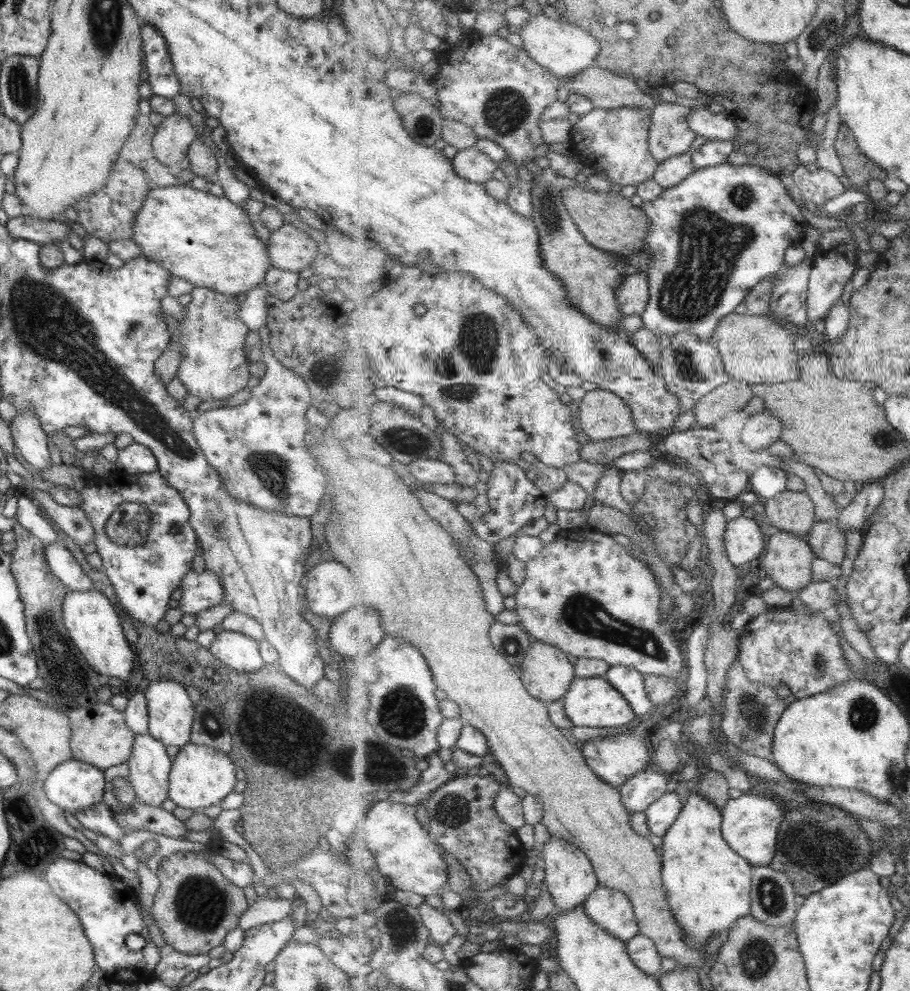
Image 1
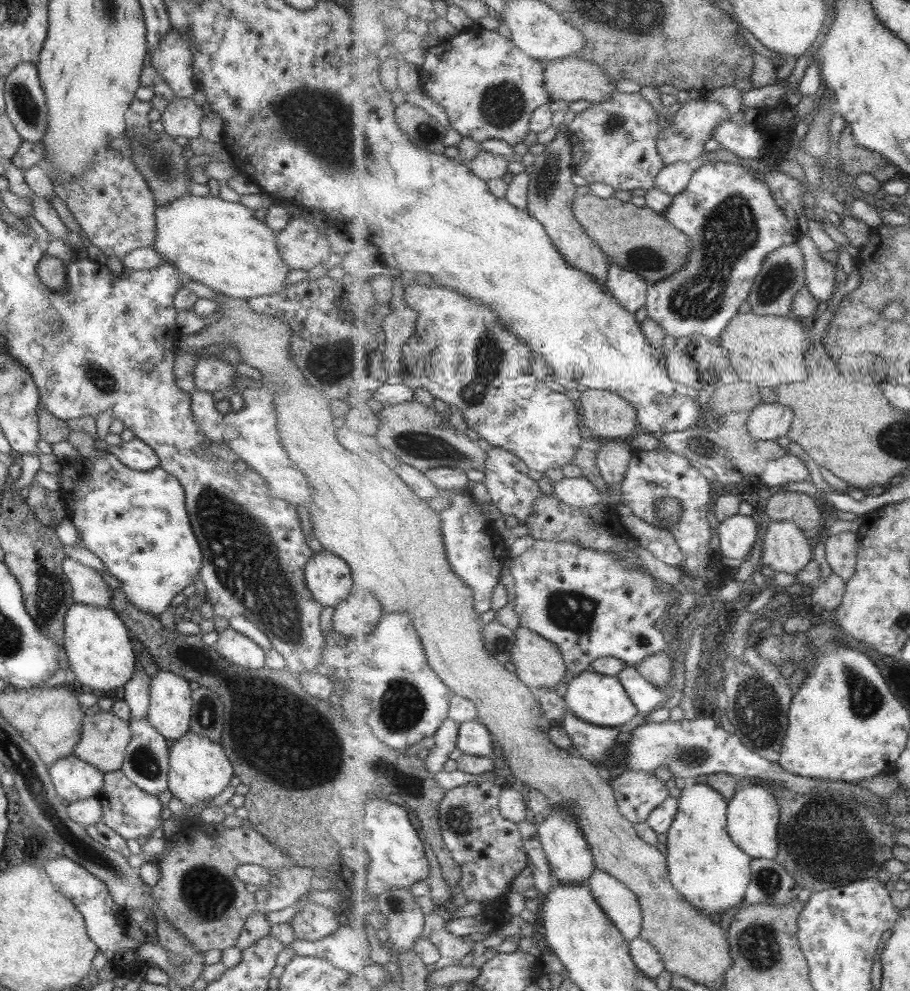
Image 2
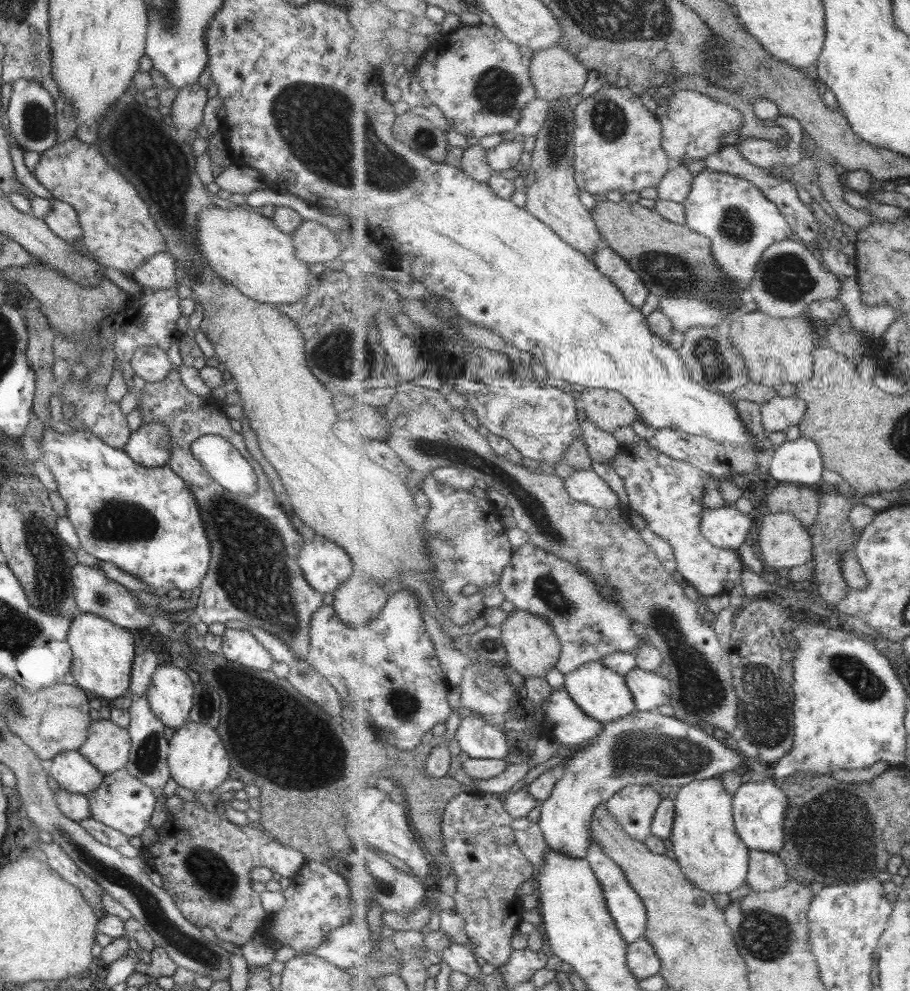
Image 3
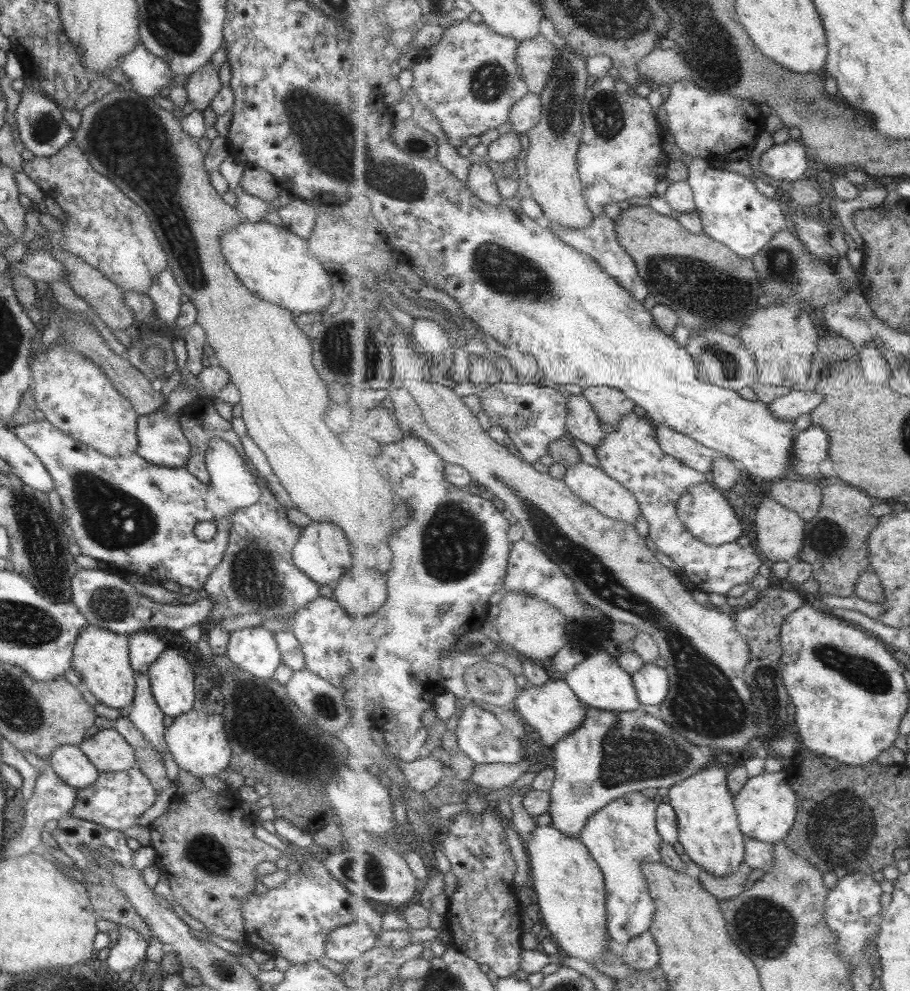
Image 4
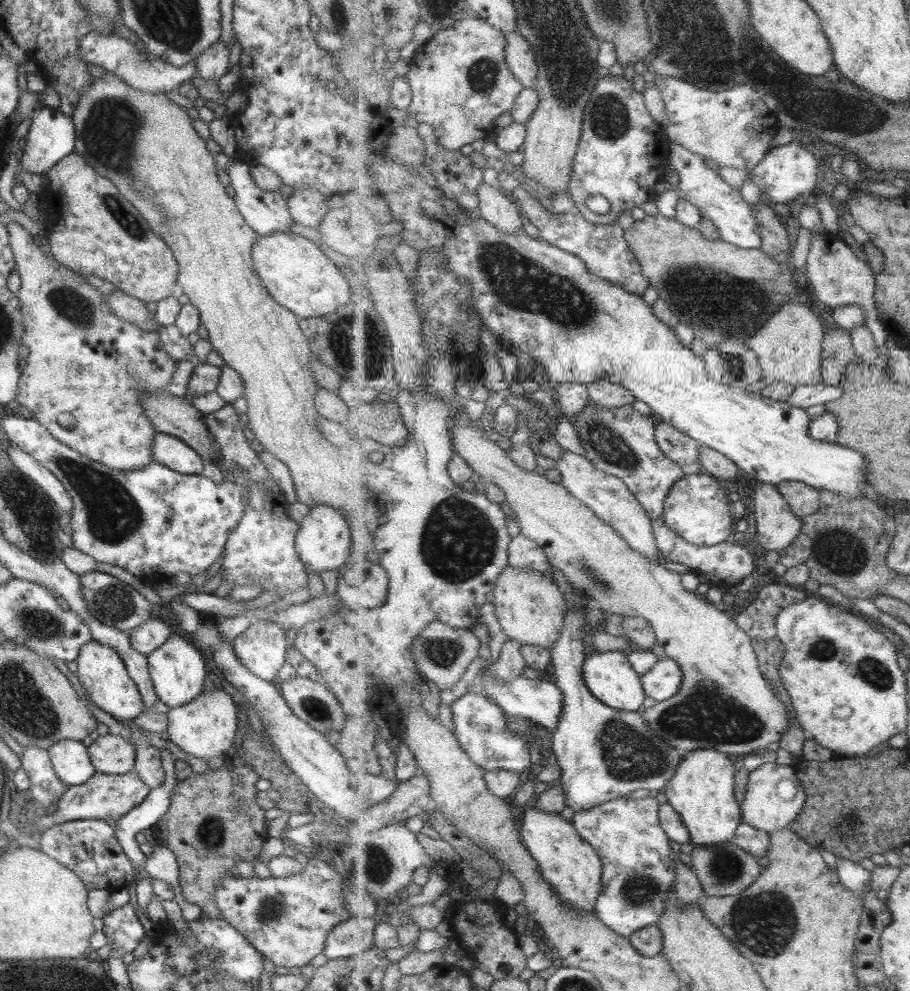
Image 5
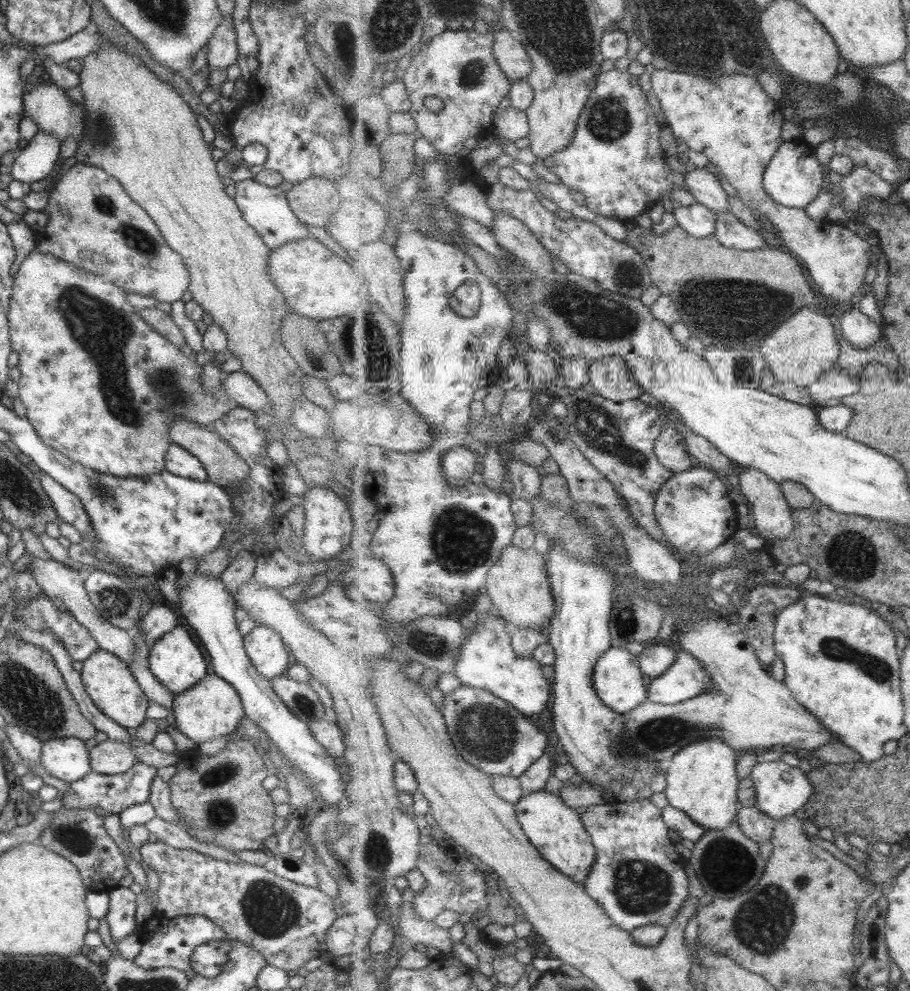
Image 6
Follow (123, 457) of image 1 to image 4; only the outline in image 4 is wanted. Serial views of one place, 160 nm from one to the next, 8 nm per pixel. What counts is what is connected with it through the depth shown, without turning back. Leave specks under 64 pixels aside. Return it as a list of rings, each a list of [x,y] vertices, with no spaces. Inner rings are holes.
[[[192,385],[178,386],[164,398],[164,405],[153,412],[136,418],[137,446],[135,455],[143,458],[145,462],[165,468],[181,468],[189,460],[190,446],[183,436],[179,423],[176,421],[176,413],[189,399],[199,397],[199,391]]]

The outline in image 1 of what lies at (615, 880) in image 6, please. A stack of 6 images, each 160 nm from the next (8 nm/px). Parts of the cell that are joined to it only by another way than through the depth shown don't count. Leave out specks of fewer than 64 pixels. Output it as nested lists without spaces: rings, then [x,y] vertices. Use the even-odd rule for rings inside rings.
[[[656,768],[638,772],[619,788],[624,805],[633,813],[646,812],[649,805],[669,793],[670,776]],[[599,885],[584,902],[584,907],[597,924],[621,941],[627,942],[640,935],[633,903],[623,891]]]

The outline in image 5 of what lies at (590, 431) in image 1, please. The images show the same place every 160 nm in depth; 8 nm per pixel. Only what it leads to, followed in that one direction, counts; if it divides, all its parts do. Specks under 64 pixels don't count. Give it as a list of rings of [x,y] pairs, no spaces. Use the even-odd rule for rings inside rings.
[[[602,378],[587,384],[591,402],[605,408],[621,408],[633,404],[637,399],[633,393],[617,382]]]

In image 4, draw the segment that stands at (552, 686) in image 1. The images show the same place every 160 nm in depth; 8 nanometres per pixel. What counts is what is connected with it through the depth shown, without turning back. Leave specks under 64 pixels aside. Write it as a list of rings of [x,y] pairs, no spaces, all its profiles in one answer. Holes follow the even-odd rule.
[[[506,591],[498,607],[500,612],[495,625],[502,636],[502,642],[514,646],[515,650],[532,660],[542,662],[553,658],[569,642],[568,617],[547,601],[521,592]]]

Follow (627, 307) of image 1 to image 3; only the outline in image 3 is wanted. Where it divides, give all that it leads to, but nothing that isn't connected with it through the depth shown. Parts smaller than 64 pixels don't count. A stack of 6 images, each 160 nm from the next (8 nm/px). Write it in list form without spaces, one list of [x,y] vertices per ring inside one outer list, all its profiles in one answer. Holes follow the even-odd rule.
[[[605,242],[595,250],[595,264],[605,276],[608,276],[637,307],[642,307],[651,293],[640,273],[635,272],[631,265]]]

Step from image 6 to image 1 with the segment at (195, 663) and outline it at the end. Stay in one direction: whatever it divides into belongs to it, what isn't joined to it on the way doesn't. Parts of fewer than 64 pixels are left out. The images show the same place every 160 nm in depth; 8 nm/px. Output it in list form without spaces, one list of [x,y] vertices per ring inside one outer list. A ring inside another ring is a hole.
[[[157,680],[149,682],[148,687],[142,692],[146,700],[148,712],[148,733],[156,742],[166,746],[183,745],[190,742],[190,728],[193,722],[194,706],[189,701],[183,686],[173,680]]]

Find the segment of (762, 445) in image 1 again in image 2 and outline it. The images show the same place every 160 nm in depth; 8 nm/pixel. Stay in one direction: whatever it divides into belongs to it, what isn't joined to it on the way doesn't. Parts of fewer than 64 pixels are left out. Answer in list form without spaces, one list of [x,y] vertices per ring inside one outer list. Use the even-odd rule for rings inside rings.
[[[761,403],[749,414],[746,422],[747,432],[754,440],[778,440],[792,427],[794,410],[781,404]]]

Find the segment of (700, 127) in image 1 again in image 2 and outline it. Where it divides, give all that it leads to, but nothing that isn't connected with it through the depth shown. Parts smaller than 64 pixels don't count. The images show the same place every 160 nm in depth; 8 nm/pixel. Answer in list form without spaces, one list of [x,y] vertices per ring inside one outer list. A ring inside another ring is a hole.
[[[735,118],[721,124],[721,128],[717,128],[714,132],[713,139],[718,141],[721,148],[727,149],[741,158],[760,158],[765,150],[766,141],[763,139],[763,134],[753,123],[748,124],[744,121],[737,121]]]

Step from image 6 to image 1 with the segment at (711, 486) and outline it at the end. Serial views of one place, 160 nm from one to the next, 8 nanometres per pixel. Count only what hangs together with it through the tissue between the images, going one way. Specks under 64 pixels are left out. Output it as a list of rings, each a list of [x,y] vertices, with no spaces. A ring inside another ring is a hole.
[[[746,512],[729,521],[724,535],[729,560],[740,570],[743,564],[758,565],[764,554],[767,538],[761,526]]]

